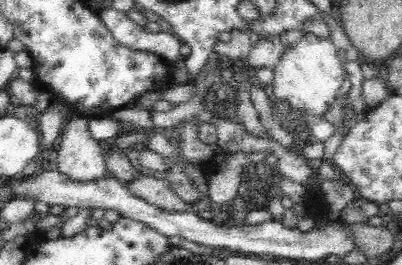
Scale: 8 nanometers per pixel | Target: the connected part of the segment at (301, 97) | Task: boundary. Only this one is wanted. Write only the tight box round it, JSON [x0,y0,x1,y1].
[268,34,347,128]

